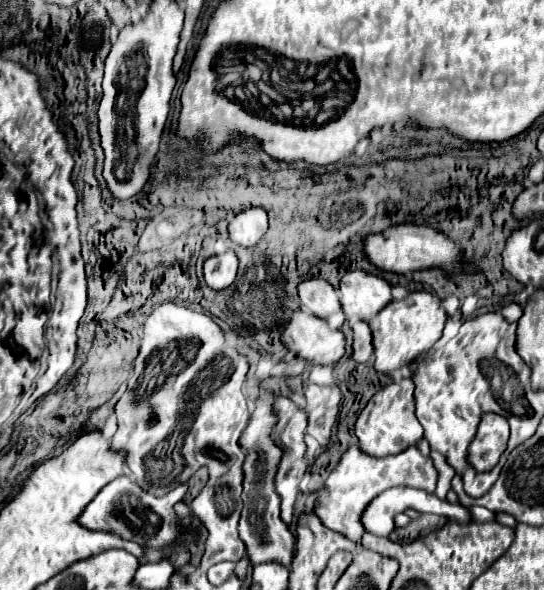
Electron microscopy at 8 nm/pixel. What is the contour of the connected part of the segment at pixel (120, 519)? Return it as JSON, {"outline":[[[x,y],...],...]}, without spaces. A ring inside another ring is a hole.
{"outline":[[[119,476],[117,480],[109,482],[97,496],[95,500],[85,508],[81,514],[79,522],[91,530],[105,530],[113,532],[117,536],[123,536],[125,540],[133,540],[139,546],[149,546],[149,548],[163,548],[167,544],[173,544],[179,540],[183,528],[175,520],[173,504],[179,502],[187,492],[187,484],[181,484],[173,488],[169,494],[157,498],[141,490],[137,484],[133,484],[127,476]]]}

